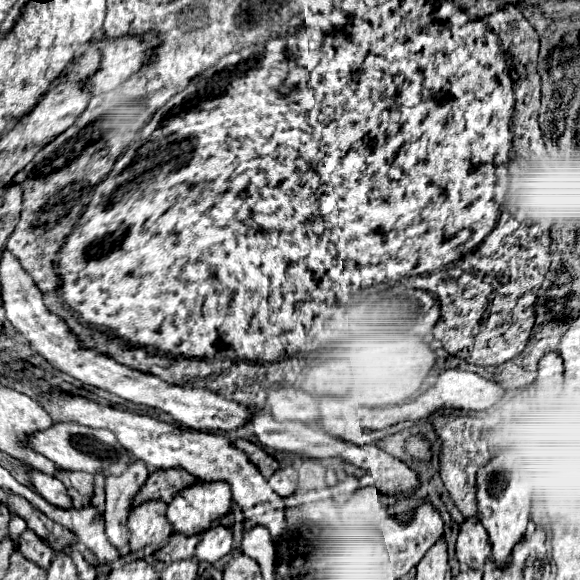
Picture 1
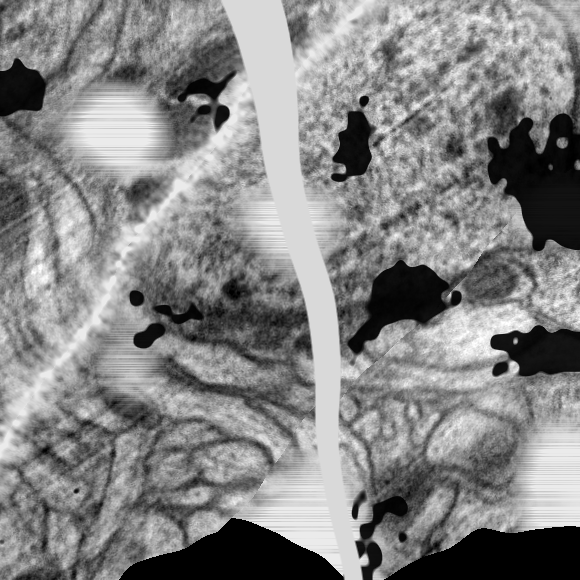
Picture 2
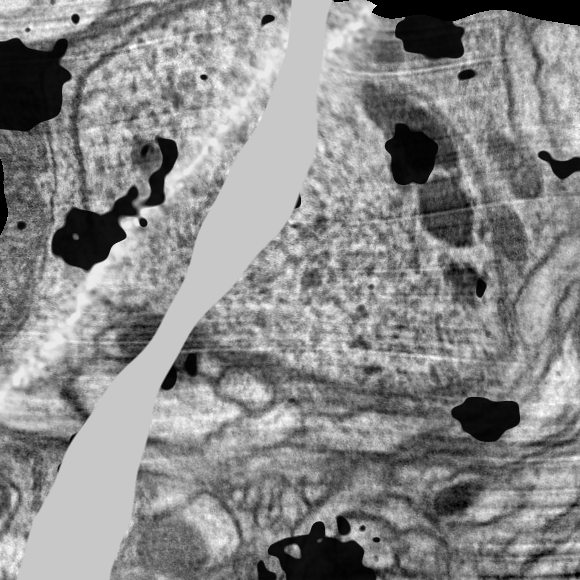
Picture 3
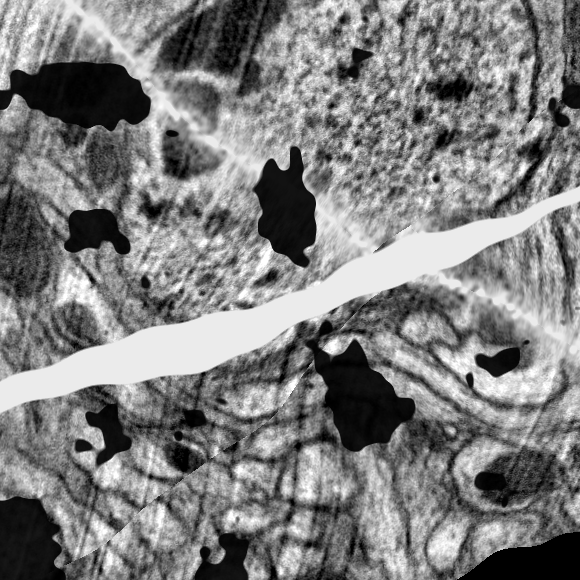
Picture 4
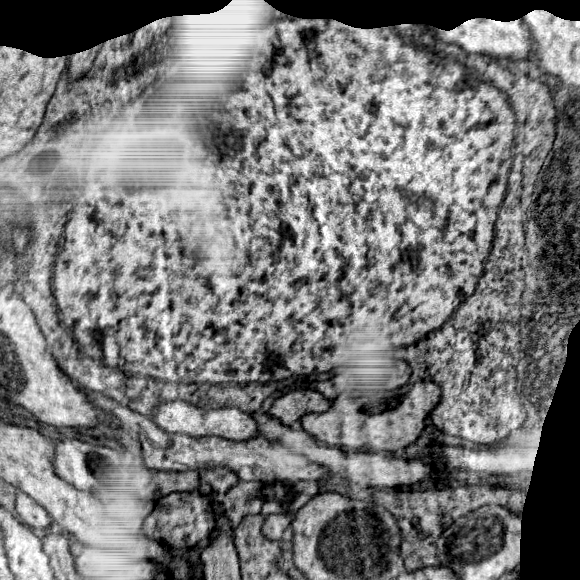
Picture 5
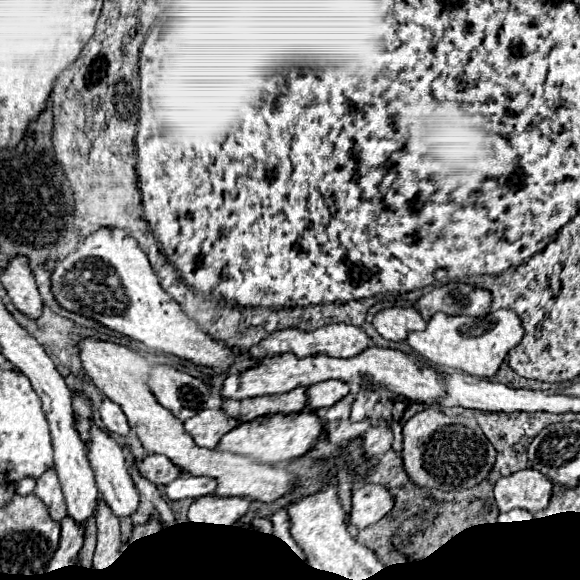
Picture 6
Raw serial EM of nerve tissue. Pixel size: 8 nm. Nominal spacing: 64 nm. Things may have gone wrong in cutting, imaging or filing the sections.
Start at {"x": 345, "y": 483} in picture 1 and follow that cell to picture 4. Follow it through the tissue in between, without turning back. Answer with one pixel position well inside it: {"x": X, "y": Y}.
{"x": 439, "y": 462}

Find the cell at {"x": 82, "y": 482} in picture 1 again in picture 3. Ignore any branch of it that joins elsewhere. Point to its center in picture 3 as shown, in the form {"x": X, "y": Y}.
{"x": 490, "y": 562}

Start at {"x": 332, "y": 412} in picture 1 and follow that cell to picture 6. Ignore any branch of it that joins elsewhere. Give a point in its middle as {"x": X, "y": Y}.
{"x": 475, "y": 348}

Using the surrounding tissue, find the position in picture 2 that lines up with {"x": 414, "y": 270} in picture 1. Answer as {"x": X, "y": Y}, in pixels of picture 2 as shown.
{"x": 507, "y": 241}

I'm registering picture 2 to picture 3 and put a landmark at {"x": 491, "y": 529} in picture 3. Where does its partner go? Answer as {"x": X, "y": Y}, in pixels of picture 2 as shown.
{"x": 103, "y": 437}

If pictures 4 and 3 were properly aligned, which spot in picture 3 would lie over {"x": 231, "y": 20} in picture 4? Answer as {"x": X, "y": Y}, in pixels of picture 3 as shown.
{"x": 408, "y": 119}

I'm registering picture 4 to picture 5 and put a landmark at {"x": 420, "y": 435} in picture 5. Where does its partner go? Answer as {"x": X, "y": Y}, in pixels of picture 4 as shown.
{"x": 563, "y": 388}

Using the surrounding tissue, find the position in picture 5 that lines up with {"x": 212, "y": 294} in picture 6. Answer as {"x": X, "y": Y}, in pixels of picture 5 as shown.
{"x": 110, "y": 368}

